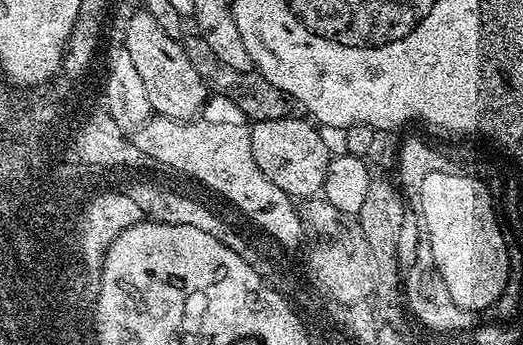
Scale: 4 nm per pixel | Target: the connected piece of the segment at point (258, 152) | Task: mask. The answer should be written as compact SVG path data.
M289 115L278 120L253 122L251 150L254 161L268 181L293 199L310 199L323 190L332 154L322 141L319 128L311 120L301 118Z

